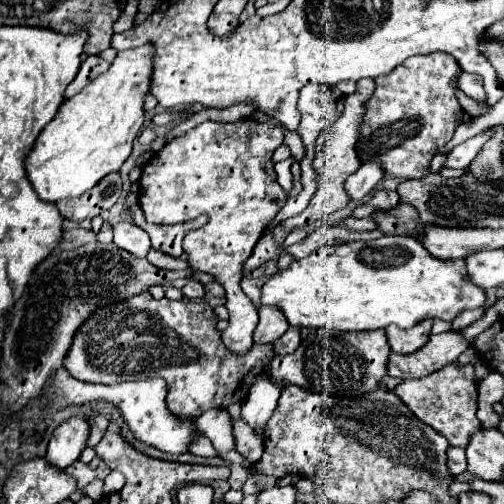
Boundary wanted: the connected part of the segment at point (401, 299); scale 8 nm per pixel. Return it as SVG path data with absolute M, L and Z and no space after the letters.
M383 235L375 241L353 241L345 245L321 247L313 251L313 255L293 261L289 269L275 273L263 285L261 295L261 303L281 307L293 327L315 327L329 331L385 329L391 323L401 329L409 329L425 319L453 321L461 311L483 307L485 301L487 293L469 279L465 259L435 259L415 237L405 235Z

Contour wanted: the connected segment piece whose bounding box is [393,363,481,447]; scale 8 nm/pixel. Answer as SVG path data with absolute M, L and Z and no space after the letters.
M451 363L437 373L431 373L421 379L401 381L393 389L393 393L427 425L447 437L449 445L453 447L467 447L469 435L475 431L479 423L477 419L477 381L475 381L475 367L473 365L459 365Z

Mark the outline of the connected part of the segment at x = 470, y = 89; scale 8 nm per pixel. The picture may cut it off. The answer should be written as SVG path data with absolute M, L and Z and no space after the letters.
M461 73L461 77L459 77L459 89L461 89L465 95L469 95L469 97L473 97L473 99L477 99L477 101L485 99L481 75L475 75L475 73Z

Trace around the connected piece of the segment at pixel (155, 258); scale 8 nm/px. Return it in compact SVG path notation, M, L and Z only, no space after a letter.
M155 249L149 251L147 259L149 259L155 267L159 267L159 269L187 269L187 267L189 267L187 261L169 257L169 255L165 255L165 253L161 253L161 251L155 251Z

